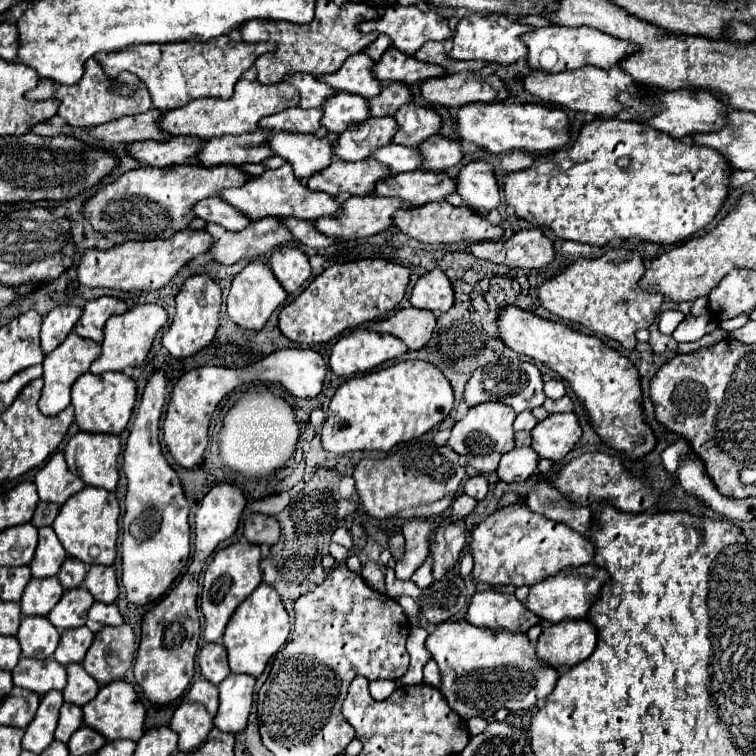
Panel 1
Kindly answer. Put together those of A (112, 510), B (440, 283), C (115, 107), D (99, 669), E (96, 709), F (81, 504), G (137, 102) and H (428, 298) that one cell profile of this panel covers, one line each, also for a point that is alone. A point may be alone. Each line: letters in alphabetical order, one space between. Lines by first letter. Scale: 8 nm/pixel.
A F
B H
C G
D
E

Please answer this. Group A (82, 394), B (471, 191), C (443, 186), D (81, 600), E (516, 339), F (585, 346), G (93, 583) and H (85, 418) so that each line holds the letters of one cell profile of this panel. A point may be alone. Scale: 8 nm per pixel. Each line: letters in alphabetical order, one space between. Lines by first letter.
A H
B
C
D
E F
G

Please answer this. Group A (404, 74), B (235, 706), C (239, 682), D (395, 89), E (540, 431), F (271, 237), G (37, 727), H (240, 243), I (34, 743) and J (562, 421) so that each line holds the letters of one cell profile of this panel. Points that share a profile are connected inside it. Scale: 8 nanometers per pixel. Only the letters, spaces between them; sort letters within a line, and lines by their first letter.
A
B C
D
E J
F H
G I

